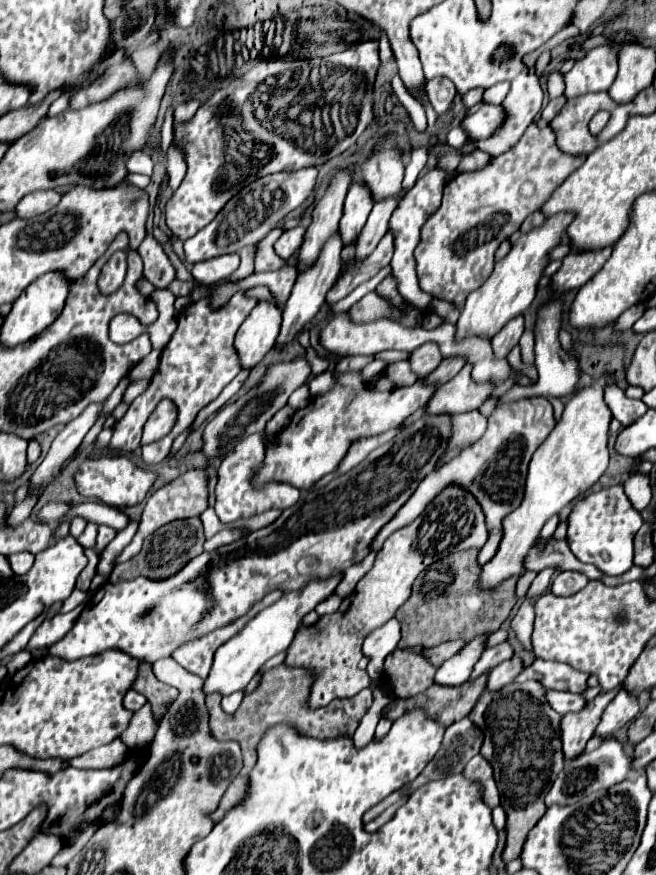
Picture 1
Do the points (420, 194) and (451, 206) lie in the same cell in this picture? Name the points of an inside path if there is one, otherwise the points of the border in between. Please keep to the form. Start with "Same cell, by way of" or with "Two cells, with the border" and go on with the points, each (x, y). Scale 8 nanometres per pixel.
Two cells, with the border (418, 279), (415, 270), (414, 251), (419, 245), (421, 230), (425, 222), (439, 209), (446, 183), (450, 181), (454, 174)

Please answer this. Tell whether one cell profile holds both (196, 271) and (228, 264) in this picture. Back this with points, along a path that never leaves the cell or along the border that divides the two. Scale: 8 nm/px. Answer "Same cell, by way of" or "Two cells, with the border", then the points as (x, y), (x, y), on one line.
Same cell, by way of (206, 268)

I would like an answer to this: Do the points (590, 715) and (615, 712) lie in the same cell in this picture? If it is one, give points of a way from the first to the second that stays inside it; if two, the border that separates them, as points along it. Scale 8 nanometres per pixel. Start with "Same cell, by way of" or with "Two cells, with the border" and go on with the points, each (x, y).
Two cells, with the border (594, 735), (605, 708), (622, 689)

